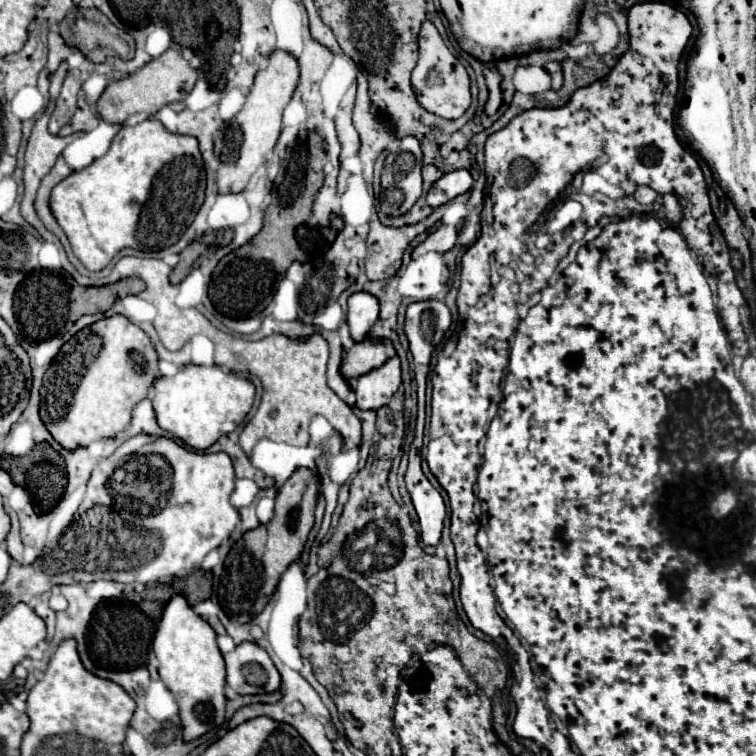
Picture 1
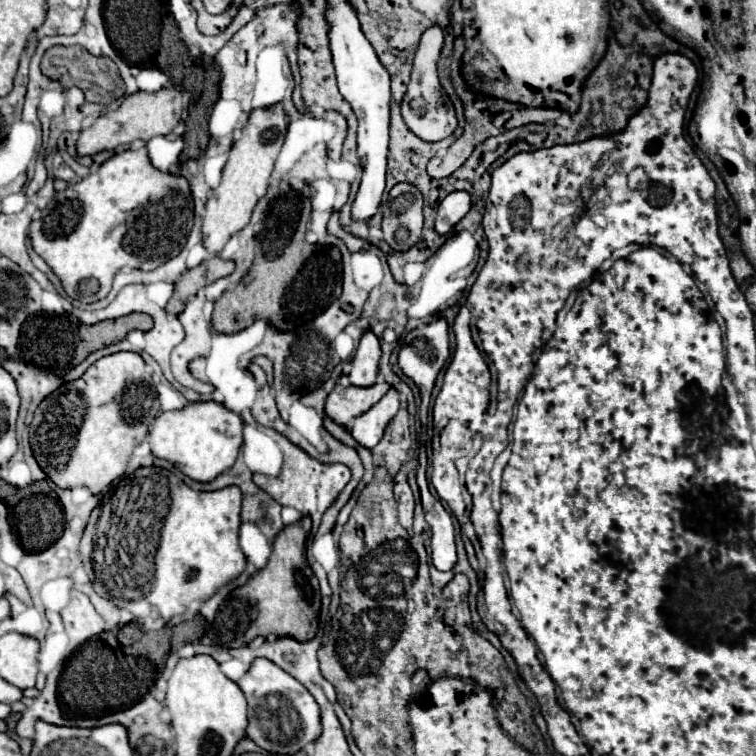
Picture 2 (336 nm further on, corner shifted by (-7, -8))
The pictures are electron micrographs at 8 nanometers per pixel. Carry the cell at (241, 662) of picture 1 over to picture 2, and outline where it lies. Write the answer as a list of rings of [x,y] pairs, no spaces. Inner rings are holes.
[[[255,659],[237,683],[249,703],[247,737],[271,753],[297,753],[319,737],[319,707],[313,695],[269,659]]]

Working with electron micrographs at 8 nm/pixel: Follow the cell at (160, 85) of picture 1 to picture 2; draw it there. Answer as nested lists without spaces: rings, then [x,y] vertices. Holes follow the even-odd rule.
[[[159,89],[155,93],[137,91],[127,95],[119,109],[109,111],[95,119],[95,123],[87,129],[81,129],[77,139],[79,155],[95,155],[105,149],[115,149],[121,143],[133,143],[135,139],[149,141],[155,135],[167,135],[179,123],[179,97],[177,89]]]

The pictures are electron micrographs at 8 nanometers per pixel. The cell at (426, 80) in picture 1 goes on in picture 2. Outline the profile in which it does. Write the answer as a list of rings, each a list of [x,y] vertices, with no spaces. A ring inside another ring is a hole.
[[[431,25],[423,33],[419,49],[415,53],[411,83],[407,87],[407,93],[405,93],[403,105],[401,105],[401,113],[403,113],[407,127],[423,141],[441,141],[457,129],[457,117],[455,117],[453,101],[447,97],[445,89],[439,83],[437,63],[441,59],[441,49],[443,49],[443,29],[439,25]]]

